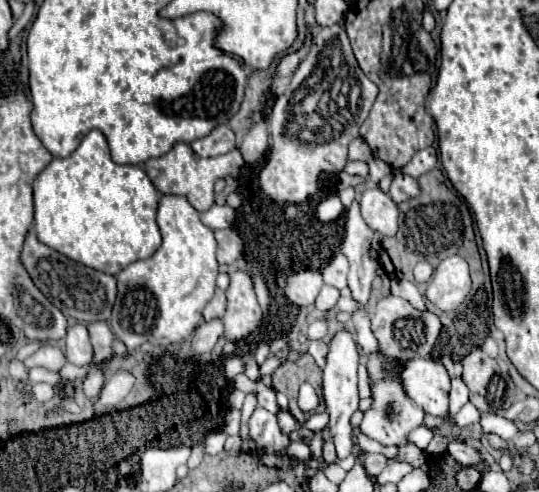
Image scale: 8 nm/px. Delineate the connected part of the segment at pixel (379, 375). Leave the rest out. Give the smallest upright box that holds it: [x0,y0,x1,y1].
[361,355,425,445]

